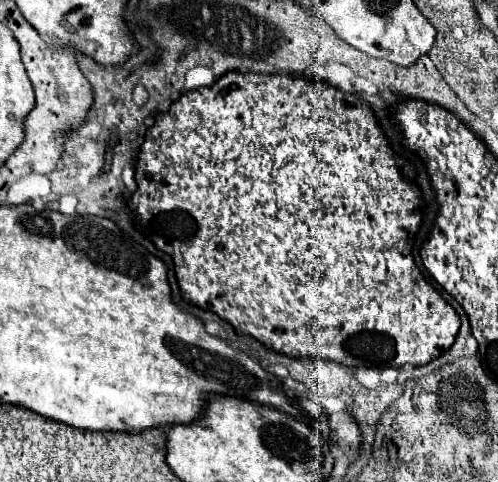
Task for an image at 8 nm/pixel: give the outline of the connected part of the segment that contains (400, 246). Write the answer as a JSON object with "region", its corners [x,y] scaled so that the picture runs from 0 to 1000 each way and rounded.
{"region":[[[458,149],[450,158],[442,158],[426,178],[414,183],[394,183],[394,187],[373,187],[357,207],[349,207],[341,216],[341,224],[333,232],[317,232],[309,257],[293,270],[289,278],[289,295],[277,311],[273,324],[273,398],[257,402],[257,436],[265,440],[265,465],[273,477],[281,477],[293,494],[301,494],[301,502],[329,527],[337,527],[349,539],[349,560],[353,560],[353,577],[357,577],[357,593],[365,606],[365,618],[406,643],[422,643],[430,651],[438,651],[446,664],[462,668],[478,693],[498,693],[506,701],[514,701],[518,710],[526,710],[538,726],[558,730],[558,734],[574,734],[582,743],[614,743],[614,739],[639,739],[651,747],[667,747],[679,755],[691,755],[699,763],[715,763],[715,759],[743,759],[743,763],[771,763],[771,759],[811,759],[811,755],[827,755],[827,759],[843,759],[843,755],[859,755],[863,747],[871,747],[876,739],[884,739],[892,726],[900,726],[920,693],[924,680],[924,660],[912,647],[912,639],[851,581],[851,573],[843,568],[843,560],[831,548],[827,535],[827,506],[819,494],[819,477],[839,477],[843,469],[843,398],[831,382],[831,344],[819,340],[811,328],[795,324],[787,315],[787,307],[775,299],[775,286],[763,270],[763,261],[755,257],[755,245],[747,237],[747,228],[739,224],[739,216],[731,207],[723,207],[715,195],[695,195],[683,191],[679,183],[659,178],[651,166],[639,162],[598,162],[598,158],[566,158],[566,154],[510,154],[510,149]]]}

